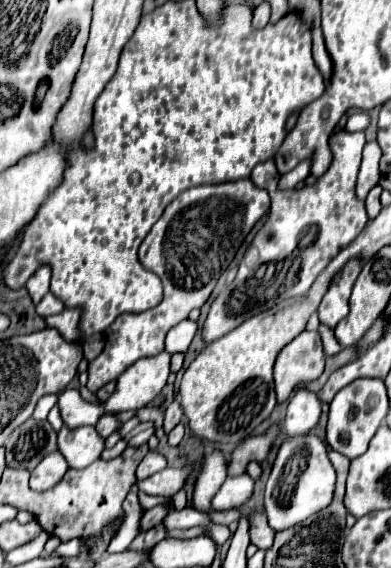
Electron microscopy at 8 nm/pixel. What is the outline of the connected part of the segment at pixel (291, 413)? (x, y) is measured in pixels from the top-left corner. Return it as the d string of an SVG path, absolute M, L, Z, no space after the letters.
M301 386L289 398L287 416L285 416L285 434L305 434L311 432L313 426L319 422L321 416L321 402L313 390Z

